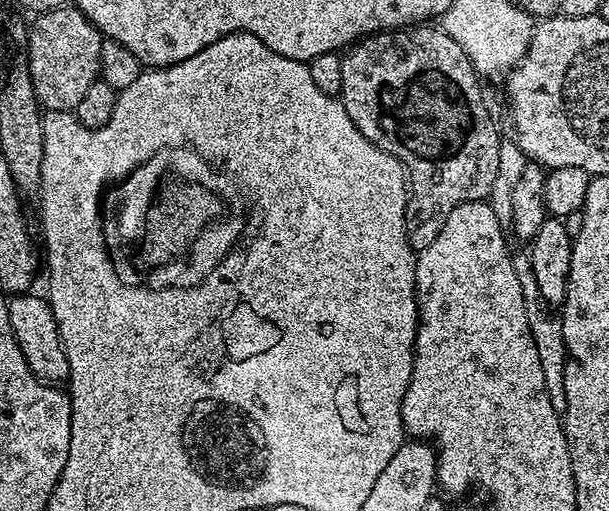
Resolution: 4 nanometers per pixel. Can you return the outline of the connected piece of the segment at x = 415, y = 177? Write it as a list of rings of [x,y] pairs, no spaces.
[[[420,24],[410,28],[369,34],[365,38],[360,38],[342,55],[343,63],[341,64],[341,101],[345,112],[349,112],[349,120],[353,120],[353,124],[357,124],[357,128],[361,132],[361,136],[365,136],[365,140],[369,140],[377,148],[389,152],[389,156],[393,156],[403,165],[405,177],[409,183],[405,232],[407,233],[407,243],[416,252],[433,244],[433,240],[437,240],[437,232],[441,232],[445,220],[449,220],[449,212],[453,212],[453,208],[457,208],[457,204],[477,202],[490,195],[493,179],[497,177],[497,152],[501,141],[499,130],[495,127],[490,112],[487,111],[487,102],[483,99],[482,88],[479,87],[481,78],[475,73],[475,65],[469,60],[469,56],[465,56],[461,44],[457,44],[457,40],[453,40],[453,36],[449,36],[441,28],[435,27],[434,30],[431,26],[434,25]]]

